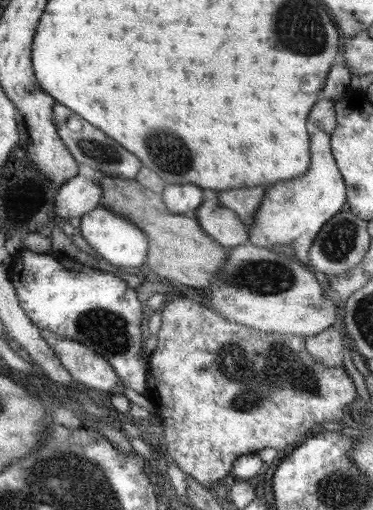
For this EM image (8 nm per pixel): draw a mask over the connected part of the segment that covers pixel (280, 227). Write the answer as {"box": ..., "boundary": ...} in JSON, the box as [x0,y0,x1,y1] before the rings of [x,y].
{"box":[248,128,347,272],"boundary":[[[315,128],[311,136],[312,166],[304,176],[278,182],[266,187],[266,194],[256,212],[255,220],[248,227],[248,242],[260,248],[271,249],[274,244],[294,247],[297,261],[317,272],[308,259],[309,249],[317,234],[334,214],[338,214],[347,201],[347,183],[343,179],[331,149],[331,134]]]}

